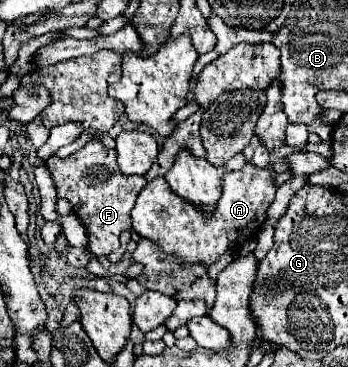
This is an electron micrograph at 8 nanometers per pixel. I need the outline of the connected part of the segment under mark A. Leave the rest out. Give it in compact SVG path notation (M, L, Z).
M244 164L242 170L230 172L222 178L222 198L218 200L218 208L214 214L206 214L196 206L190 206L182 198L176 198L172 194L168 182L160 176L148 182L132 208L132 226L134 230L152 242L156 242L164 252L178 254L184 258L184 262L204 262L206 266L214 264L226 250L238 252L242 244L246 244L254 234L262 228L266 220L266 210L274 202L276 186L274 186L276 174L272 172L272 166L268 168L256 168L250 164Z

